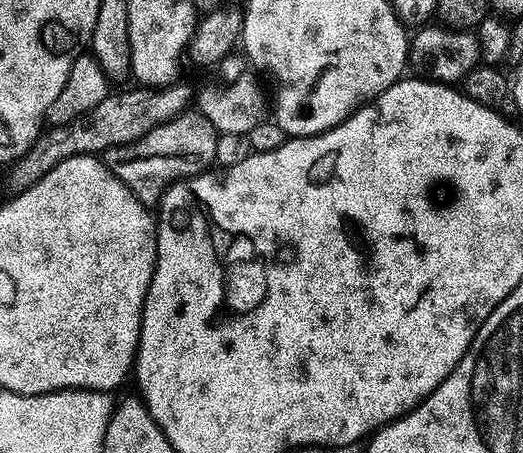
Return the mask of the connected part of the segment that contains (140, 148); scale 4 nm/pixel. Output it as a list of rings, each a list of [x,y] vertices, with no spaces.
[[[185,111],[174,119],[154,127],[142,139],[108,150],[102,160],[118,180],[130,187],[143,205],[152,207],[159,202],[163,192],[176,181],[194,177],[213,168],[216,156],[214,147],[218,136],[203,112]]]

